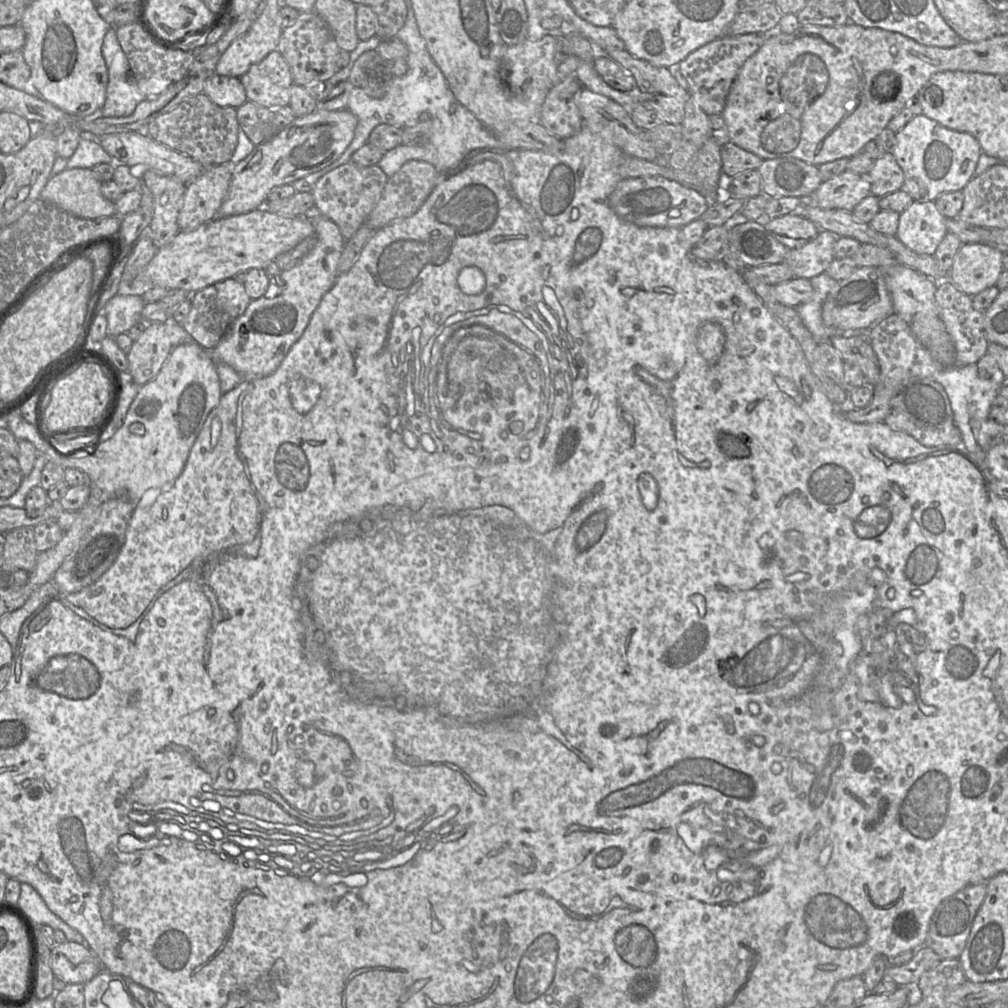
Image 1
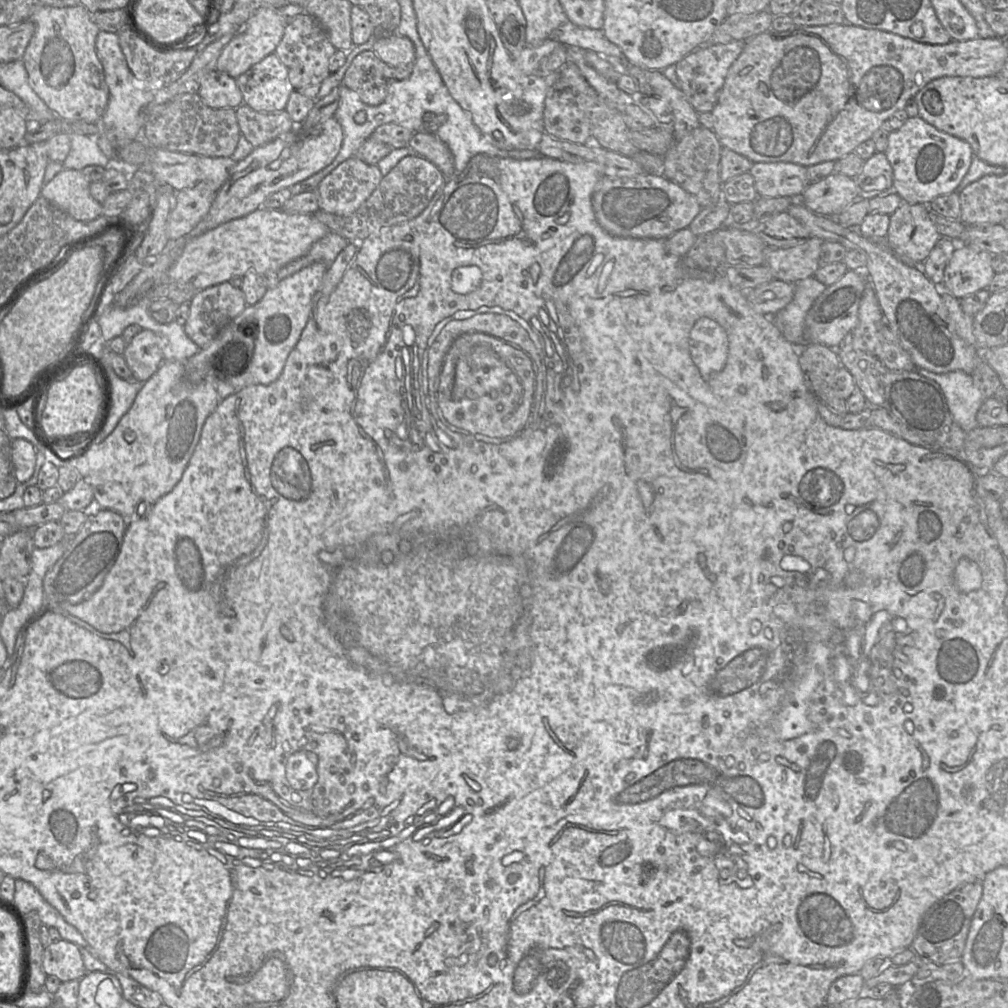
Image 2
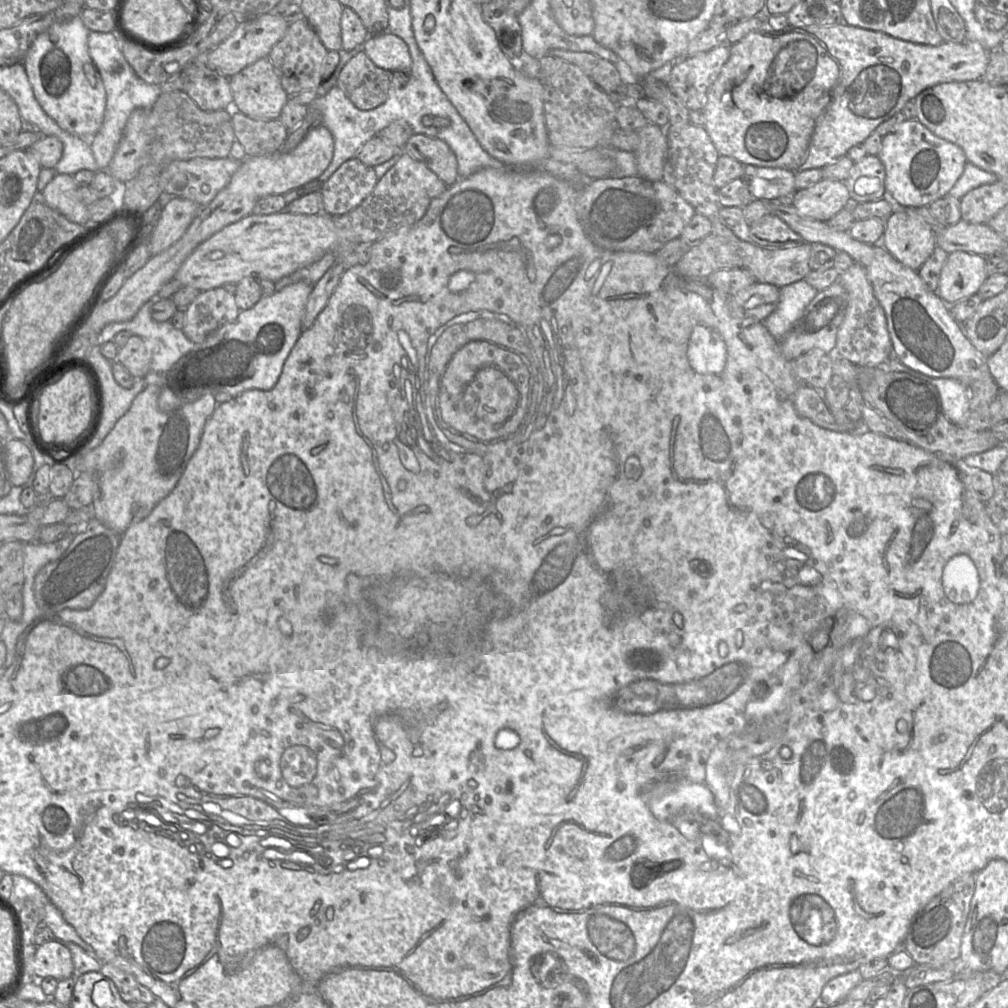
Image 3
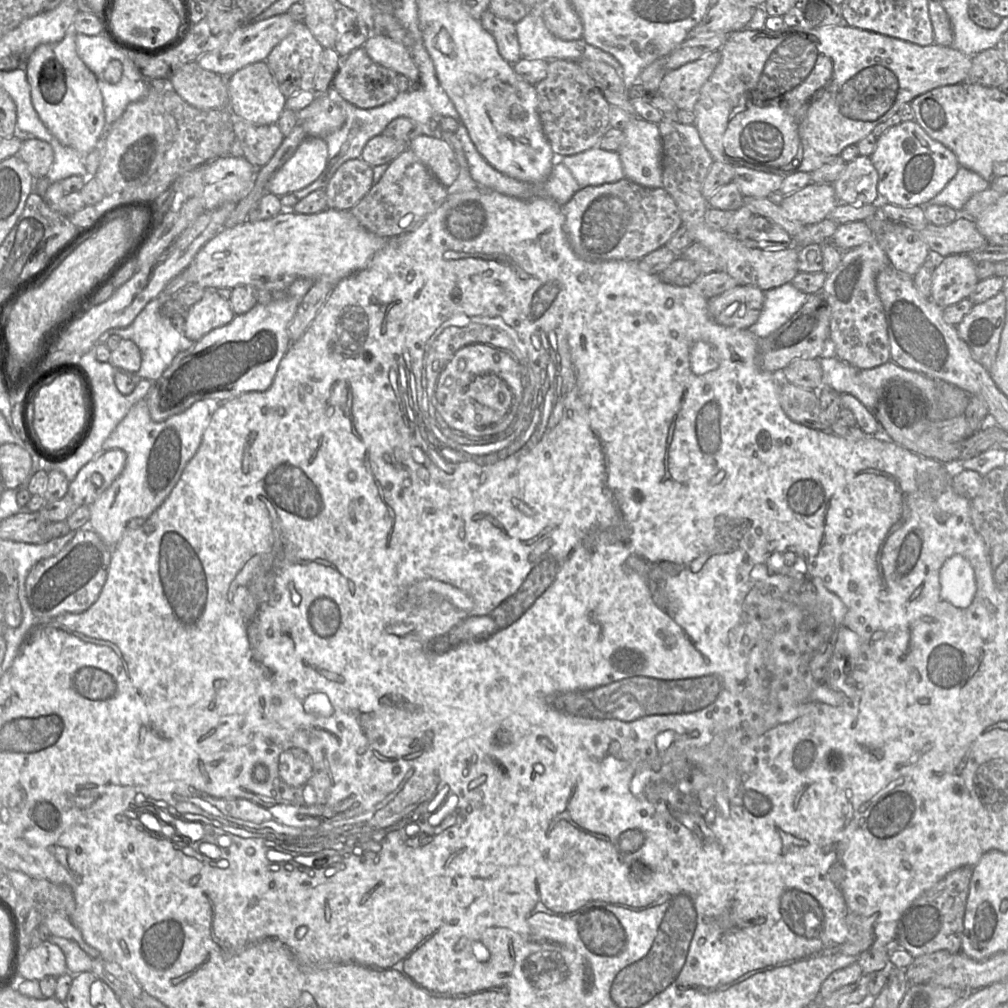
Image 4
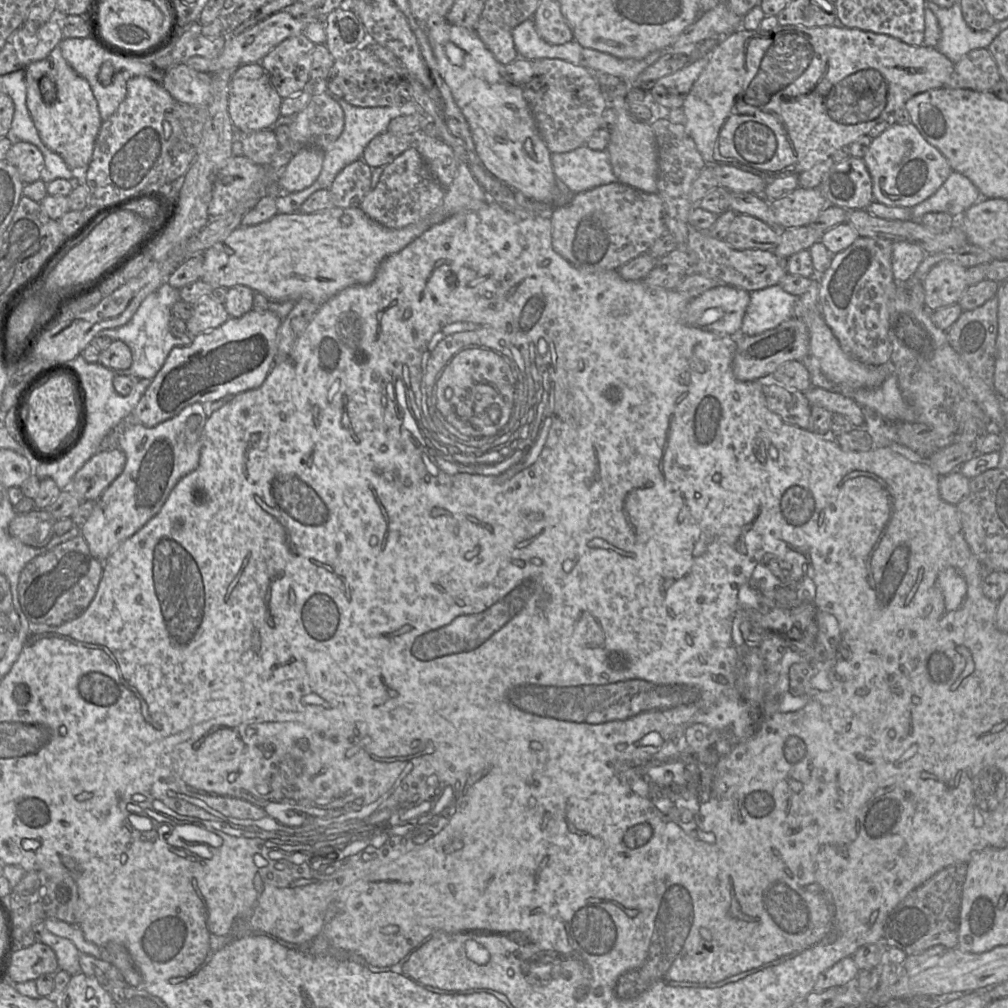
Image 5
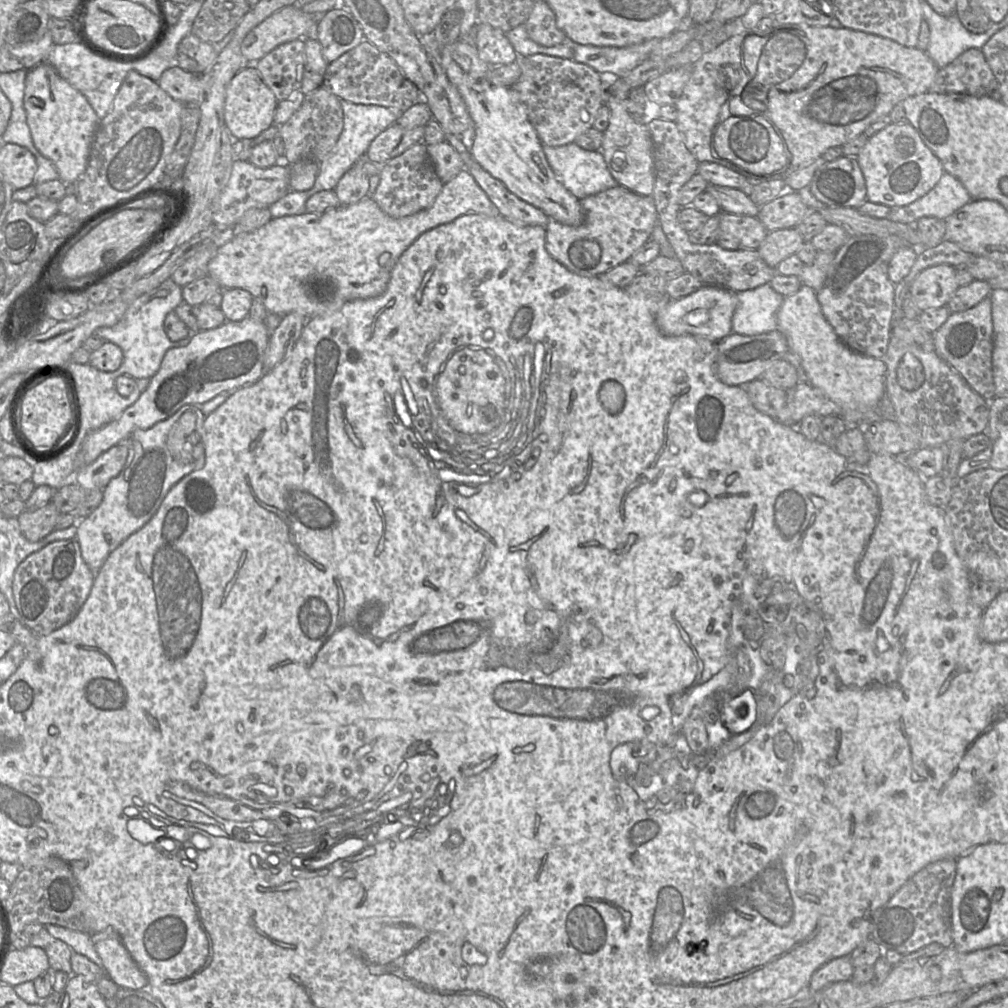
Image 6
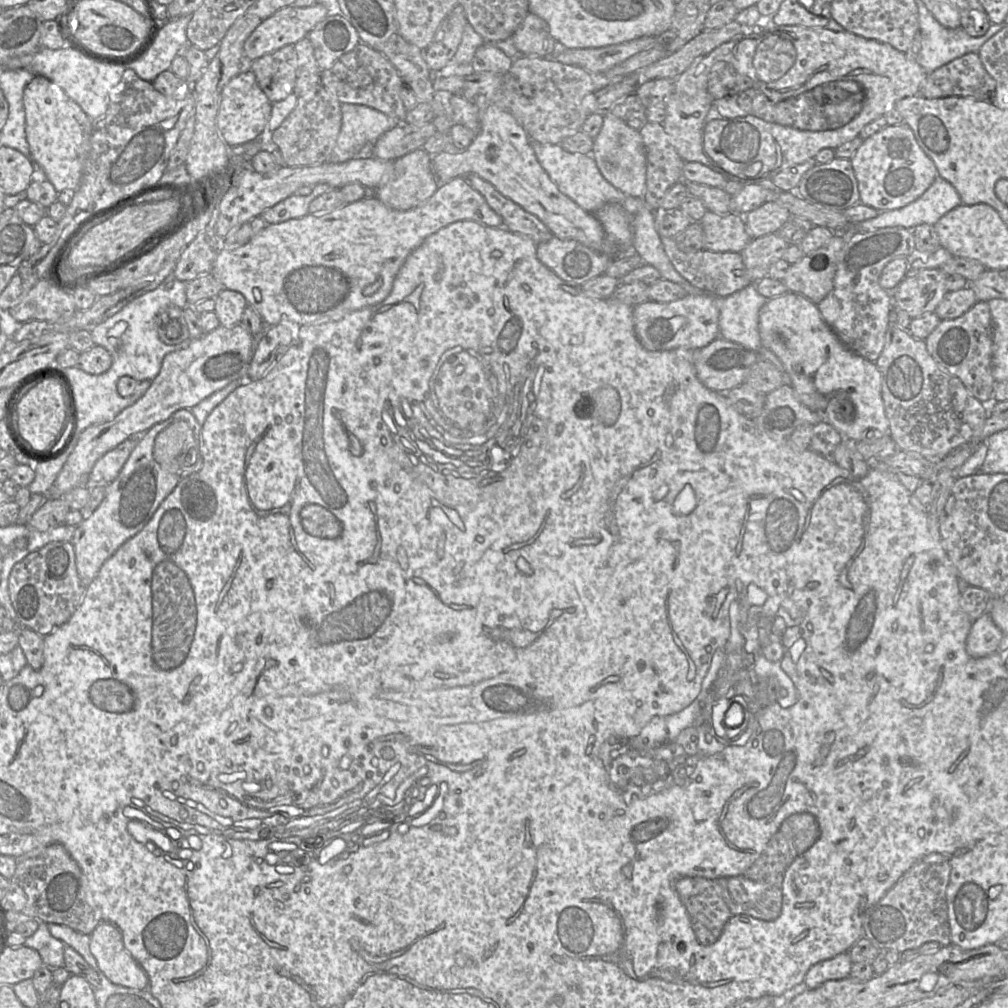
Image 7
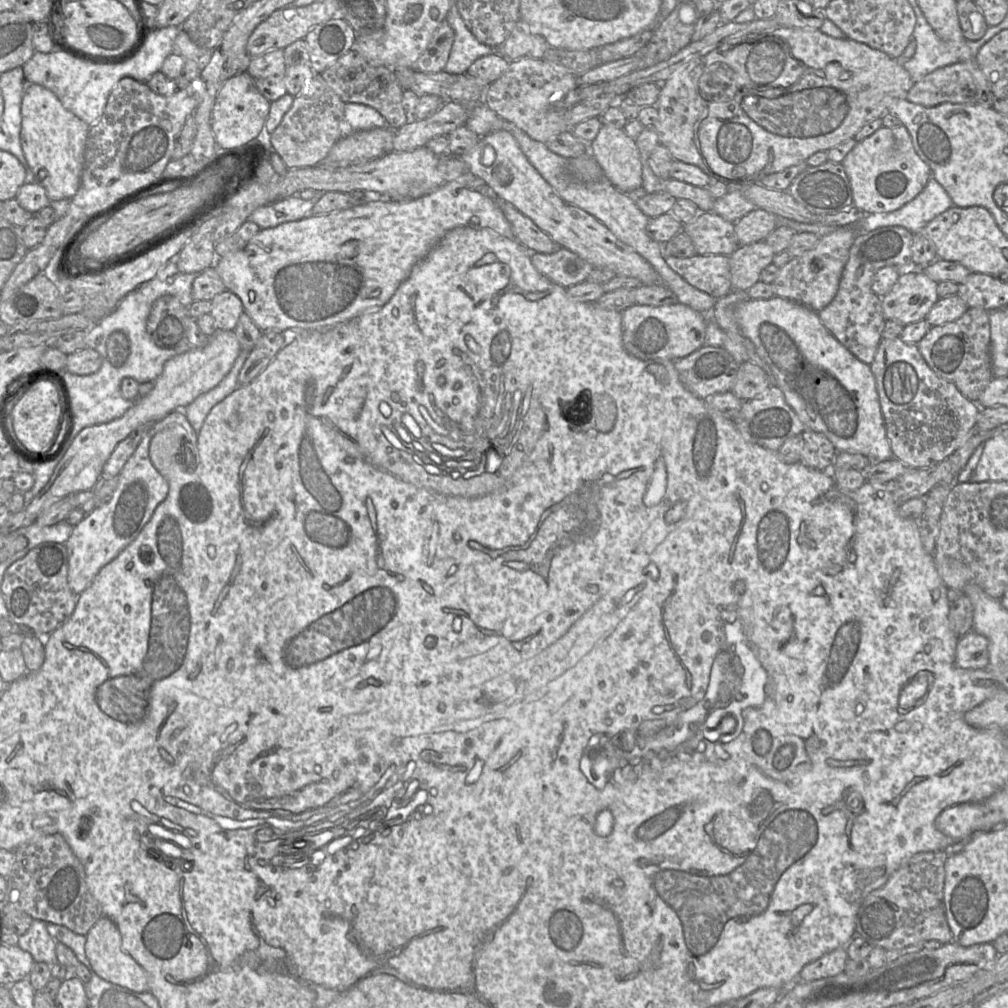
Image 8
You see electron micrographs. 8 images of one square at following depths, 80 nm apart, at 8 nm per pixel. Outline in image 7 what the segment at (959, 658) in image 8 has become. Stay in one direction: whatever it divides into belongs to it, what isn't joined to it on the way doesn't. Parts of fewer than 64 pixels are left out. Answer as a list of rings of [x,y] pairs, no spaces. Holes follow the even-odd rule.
[[[985,612],[973,622],[966,639],[966,651],[972,658],[982,658],[996,652],[1003,633],[994,623],[989,612]]]

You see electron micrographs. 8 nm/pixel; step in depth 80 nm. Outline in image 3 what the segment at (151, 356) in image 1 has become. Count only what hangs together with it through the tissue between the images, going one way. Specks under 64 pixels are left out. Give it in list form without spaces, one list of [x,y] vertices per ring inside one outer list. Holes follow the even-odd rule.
[[[132,335],[127,343],[118,349],[116,361],[122,364],[135,378],[144,378],[151,372],[151,357],[144,341]]]

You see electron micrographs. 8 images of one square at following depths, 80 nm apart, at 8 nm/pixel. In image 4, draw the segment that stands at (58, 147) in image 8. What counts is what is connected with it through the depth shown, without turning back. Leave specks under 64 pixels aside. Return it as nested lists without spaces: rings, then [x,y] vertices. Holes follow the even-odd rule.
[[[70,31],[59,42],[39,45],[23,66],[31,88],[32,104],[58,141],[83,156],[99,146],[106,133],[103,97],[96,75],[78,56],[76,33]]]

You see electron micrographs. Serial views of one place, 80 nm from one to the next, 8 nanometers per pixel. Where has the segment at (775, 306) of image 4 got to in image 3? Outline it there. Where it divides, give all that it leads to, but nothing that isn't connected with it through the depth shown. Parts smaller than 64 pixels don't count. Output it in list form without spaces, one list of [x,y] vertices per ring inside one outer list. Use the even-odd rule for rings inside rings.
[[[804,279],[781,287],[778,304],[763,325],[775,339],[783,339],[817,293]]]

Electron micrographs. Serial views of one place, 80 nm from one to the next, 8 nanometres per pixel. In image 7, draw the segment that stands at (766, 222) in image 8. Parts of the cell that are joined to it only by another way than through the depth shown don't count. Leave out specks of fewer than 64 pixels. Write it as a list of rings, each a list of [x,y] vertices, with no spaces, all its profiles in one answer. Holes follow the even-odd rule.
[[[772,200],[743,215],[745,228],[751,239],[777,232],[790,217],[786,208]]]

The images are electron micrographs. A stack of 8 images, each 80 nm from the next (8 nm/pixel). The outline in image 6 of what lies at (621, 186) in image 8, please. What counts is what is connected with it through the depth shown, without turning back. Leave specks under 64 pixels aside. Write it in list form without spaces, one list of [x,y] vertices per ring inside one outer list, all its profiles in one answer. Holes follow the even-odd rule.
[[[609,98],[605,105],[610,110],[609,125],[603,132],[600,152],[603,154],[610,174],[621,185],[640,195],[651,195],[654,189],[655,173],[653,143],[646,123],[637,123],[625,109],[625,99]]]

